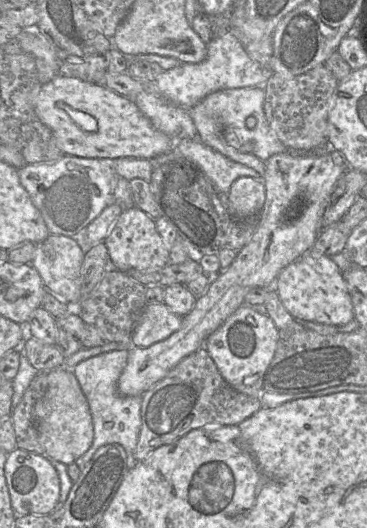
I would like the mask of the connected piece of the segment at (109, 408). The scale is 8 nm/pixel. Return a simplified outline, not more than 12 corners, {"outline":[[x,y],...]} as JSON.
{"outline":[[129,350],[111,351],[72,368],[88,402],[91,447],[123,446],[133,465],[142,396],[124,396],[118,380]]}

